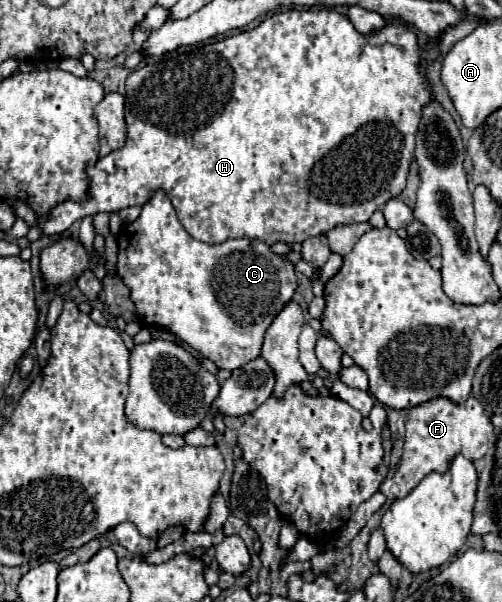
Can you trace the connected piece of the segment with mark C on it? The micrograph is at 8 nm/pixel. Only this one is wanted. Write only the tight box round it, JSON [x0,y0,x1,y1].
[116,191,296,371]

